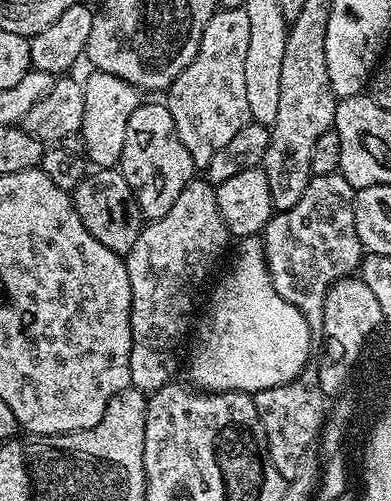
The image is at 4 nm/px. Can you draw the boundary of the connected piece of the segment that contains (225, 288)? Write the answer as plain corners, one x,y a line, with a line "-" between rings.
248,236
237,241
238,249
234,252
234,261
230,264
230,269
223,274
218,280
218,285
210,292
210,301
206,304
206,313
198,320
198,341
194,344
194,353
190,356
190,376
195,380
193,383
199,389
207,392
263,392
269,388
278,388
281,384
289,384
292,380
297,380
303,375
306,359
310,356
310,332
312,325
306,321
304,314
300,310
296,310
296,306
292,306
292,302
284,302
284,298
280,298
280,294
276,294
276,288
272,286
270,277
265,274
254,276
257,272
261,273
266,267
266,255
264,254
264,246
258,236

